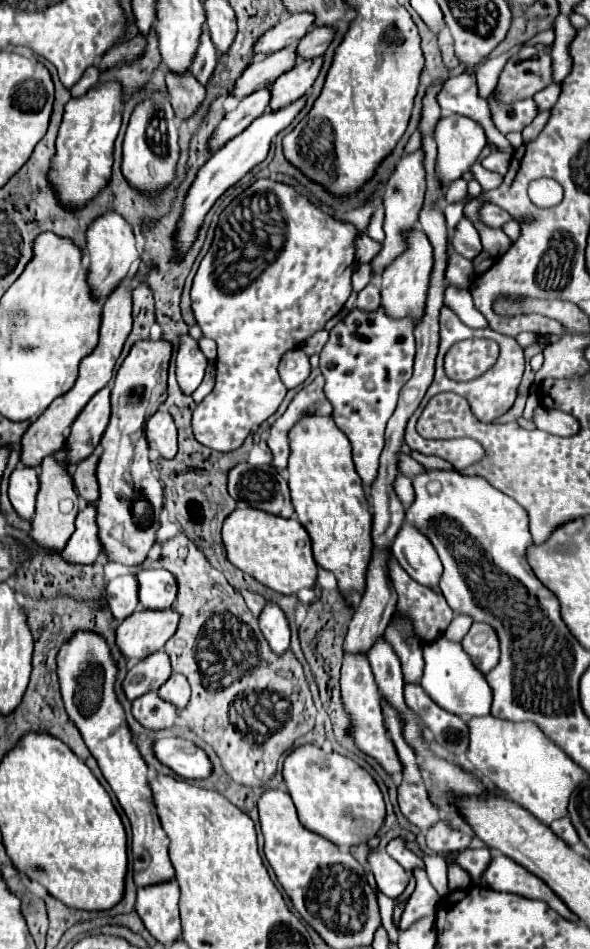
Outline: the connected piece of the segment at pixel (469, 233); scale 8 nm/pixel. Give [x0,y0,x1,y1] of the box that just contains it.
[450,216,482,260]

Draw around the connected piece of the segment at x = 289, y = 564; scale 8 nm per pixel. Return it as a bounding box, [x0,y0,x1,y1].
[222,508,318,594]

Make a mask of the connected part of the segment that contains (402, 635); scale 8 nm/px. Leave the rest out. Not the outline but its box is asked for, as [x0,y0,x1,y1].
[384,620,424,682]

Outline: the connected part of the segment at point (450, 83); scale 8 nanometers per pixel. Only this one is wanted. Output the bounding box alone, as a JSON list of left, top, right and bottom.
[438,74,512,152]

